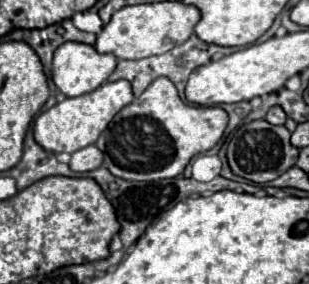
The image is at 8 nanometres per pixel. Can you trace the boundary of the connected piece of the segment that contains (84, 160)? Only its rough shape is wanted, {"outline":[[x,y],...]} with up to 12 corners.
{"outline":[[87,146],[71,154],[73,172],[91,172],[103,164],[103,152]]}

